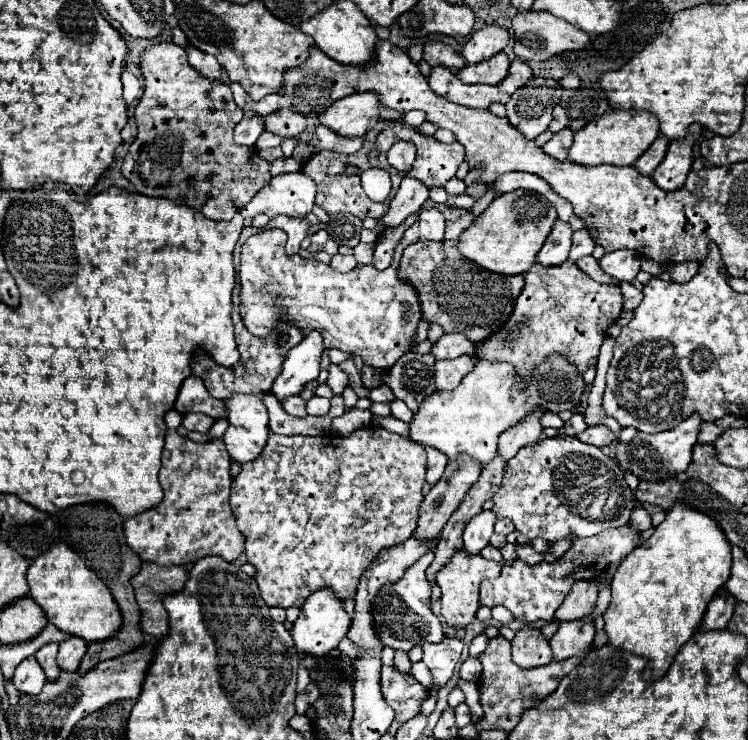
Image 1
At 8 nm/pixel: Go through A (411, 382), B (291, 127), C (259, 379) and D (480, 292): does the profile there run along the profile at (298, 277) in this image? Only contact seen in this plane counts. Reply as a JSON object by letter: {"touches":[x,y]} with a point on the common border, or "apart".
{"A":{"touches":[397,359]},"B":"apart","C":{"touches":[249,330]},"D":{"touches":[400,259]}}

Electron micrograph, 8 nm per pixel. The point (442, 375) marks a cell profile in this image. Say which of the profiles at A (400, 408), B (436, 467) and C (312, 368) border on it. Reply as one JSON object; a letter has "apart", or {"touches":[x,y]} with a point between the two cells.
{"A":"apart","B":"apart","C":"apart"}

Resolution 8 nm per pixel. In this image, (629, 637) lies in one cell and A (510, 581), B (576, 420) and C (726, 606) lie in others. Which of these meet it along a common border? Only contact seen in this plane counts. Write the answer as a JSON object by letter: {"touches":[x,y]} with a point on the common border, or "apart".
{"A":{"touches":[629,552]},"B":"apart","C":{"touches":[704,613]}}

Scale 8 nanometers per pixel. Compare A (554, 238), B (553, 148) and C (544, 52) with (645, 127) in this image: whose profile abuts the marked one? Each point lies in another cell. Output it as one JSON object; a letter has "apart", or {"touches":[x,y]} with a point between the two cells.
{"A":"apart","B":{"touches":[570,146]},"C":"apart"}

